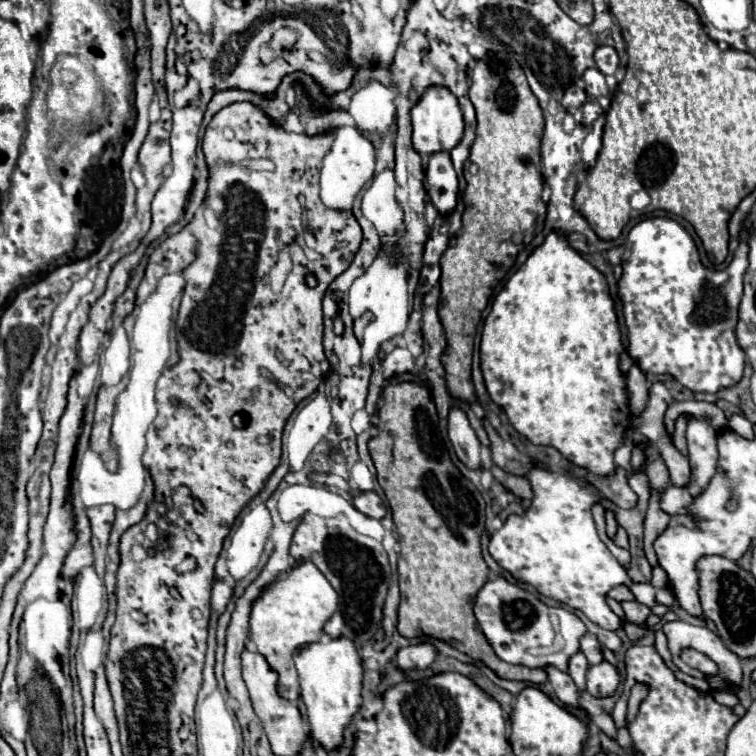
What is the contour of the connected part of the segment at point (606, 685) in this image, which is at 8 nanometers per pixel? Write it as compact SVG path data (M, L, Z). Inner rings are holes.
M606 660L590 666L588 670L588 692L596 698L606 698L606 696L614 696L616 688L620 684L620 676L616 672L614 666L610 666Z

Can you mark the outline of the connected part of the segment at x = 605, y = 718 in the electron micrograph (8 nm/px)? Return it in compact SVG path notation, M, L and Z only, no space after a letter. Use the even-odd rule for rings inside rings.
M606 713L603 714L603 716L594 717L591 715L588 715L589 720L594 721L596 725L599 727L599 729L604 732L608 737L612 739L616 739L617 735L617 728L614 724L614 721L612 717Z

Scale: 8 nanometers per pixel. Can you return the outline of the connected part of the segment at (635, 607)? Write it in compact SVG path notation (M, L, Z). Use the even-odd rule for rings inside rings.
M622 602L622 608L626 614L626 622L638 624L638 626L644 624L644 620L650 616L650 610L640 602Z

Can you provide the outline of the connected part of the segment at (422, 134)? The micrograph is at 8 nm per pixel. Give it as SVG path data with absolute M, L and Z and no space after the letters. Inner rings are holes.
M438 86L428 88L426 94L418 100L418 104L412 108L412 148L420 156L452 150L460 142L462 132L464 132L464 118L456 96L452 96L446 88L438 88Z

